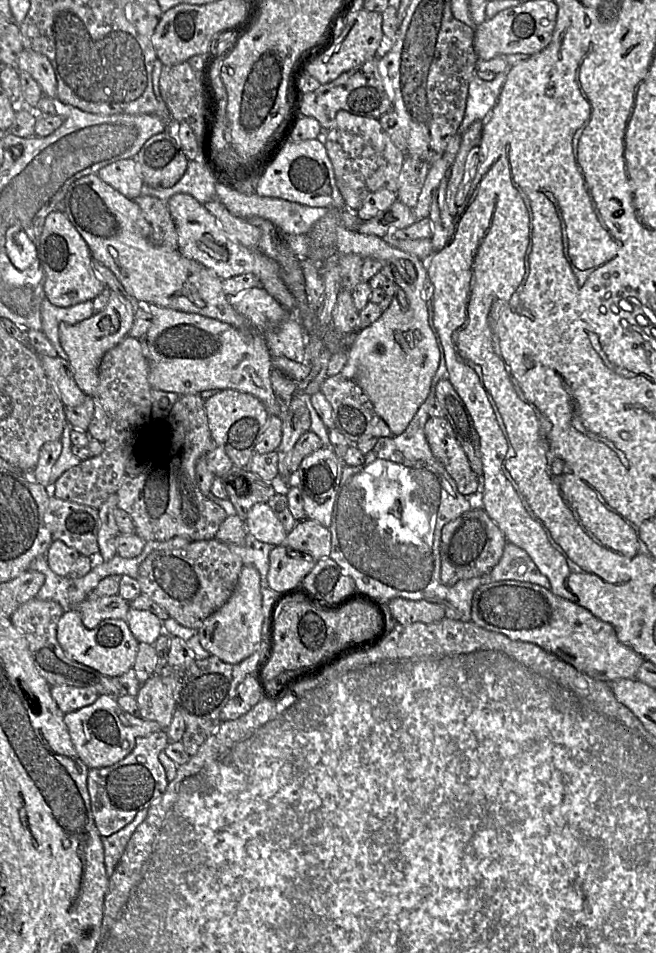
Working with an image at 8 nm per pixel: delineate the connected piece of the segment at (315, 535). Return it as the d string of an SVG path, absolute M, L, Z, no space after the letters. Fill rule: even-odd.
M306 518L298 521L293 530L287 533L283 546L301 554L309 554L317 561L329 557L331 533L329 528Z

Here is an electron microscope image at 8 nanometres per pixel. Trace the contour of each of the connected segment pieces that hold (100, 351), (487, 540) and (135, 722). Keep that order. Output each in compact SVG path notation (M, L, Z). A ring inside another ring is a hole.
M111 292L107 306L100 312L93 314L75 325L60 323L59 340L67 355L74 379L78 387L86 396L93 397L99 381L99 366L105 353L119 344L128 336L134 322L136 307L126 295Z
M473 507L444 525L440 540L440 579L446 586L487 575L502 557L507 540L482 507Z
M102 694L92 704L64 714L64 722L78 756L89 769L119 762L133 750L137 737L164 730L156 721L133 716L124 711L116 699Z

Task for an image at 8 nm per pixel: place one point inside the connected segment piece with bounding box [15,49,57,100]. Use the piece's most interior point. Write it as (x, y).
(35, 64)

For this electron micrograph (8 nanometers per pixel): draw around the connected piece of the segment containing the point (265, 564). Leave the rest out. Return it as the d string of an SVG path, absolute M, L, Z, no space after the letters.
M247 532L243 545L227 544L230 550L238 555L244 565L255 567L261 578L261 587L266 586L266 577L269 570L269 553L273 545L257 540Z

